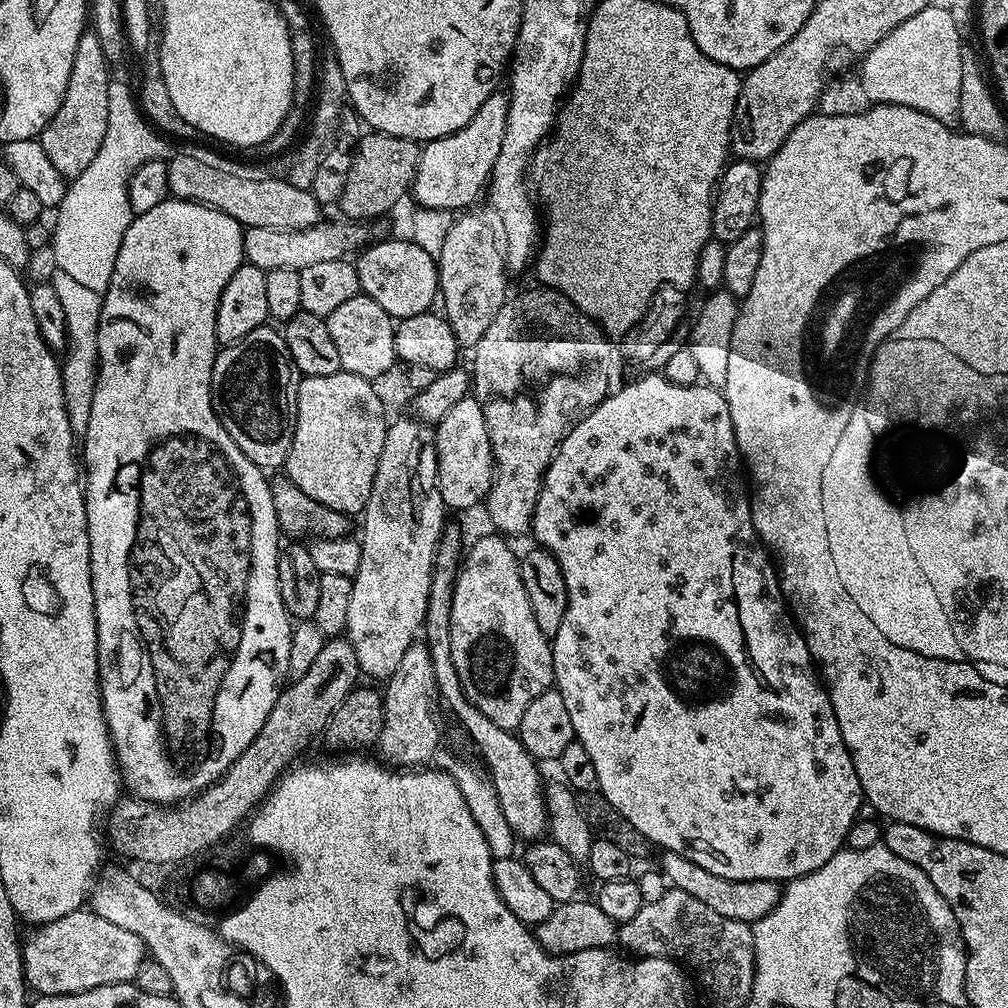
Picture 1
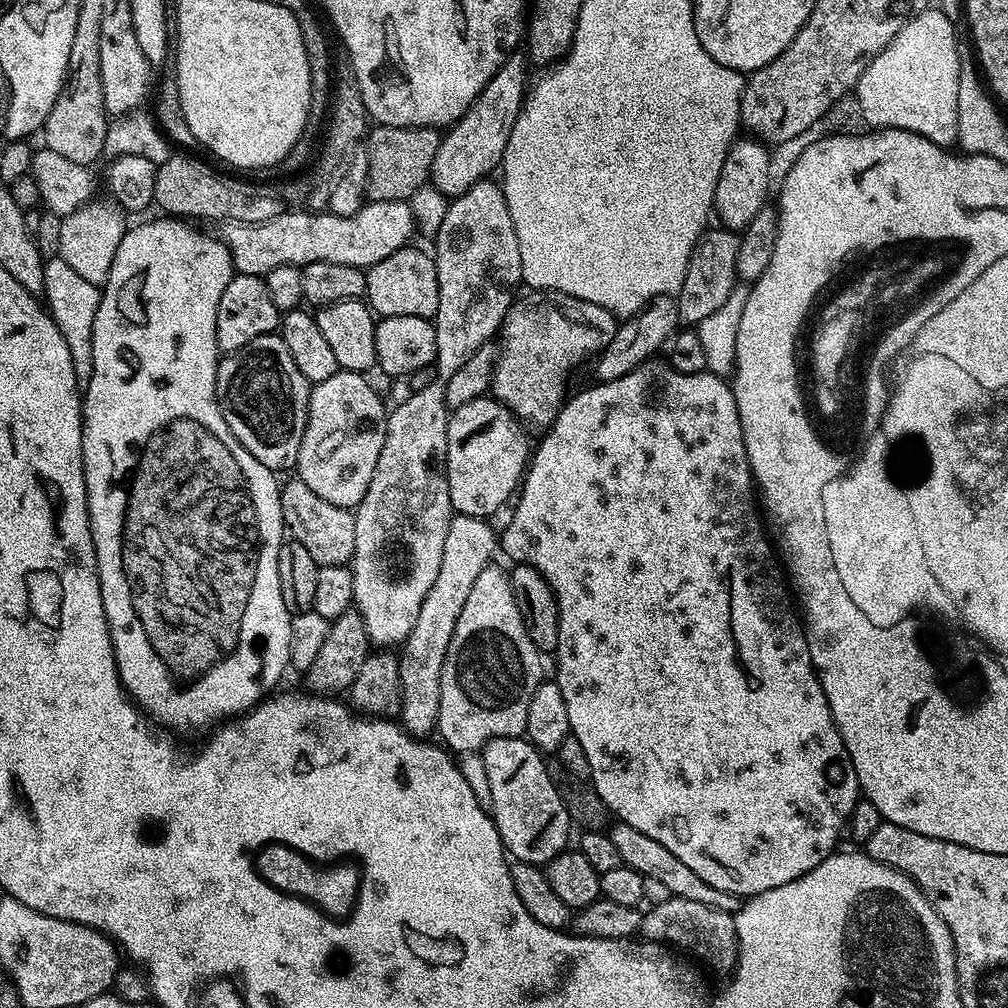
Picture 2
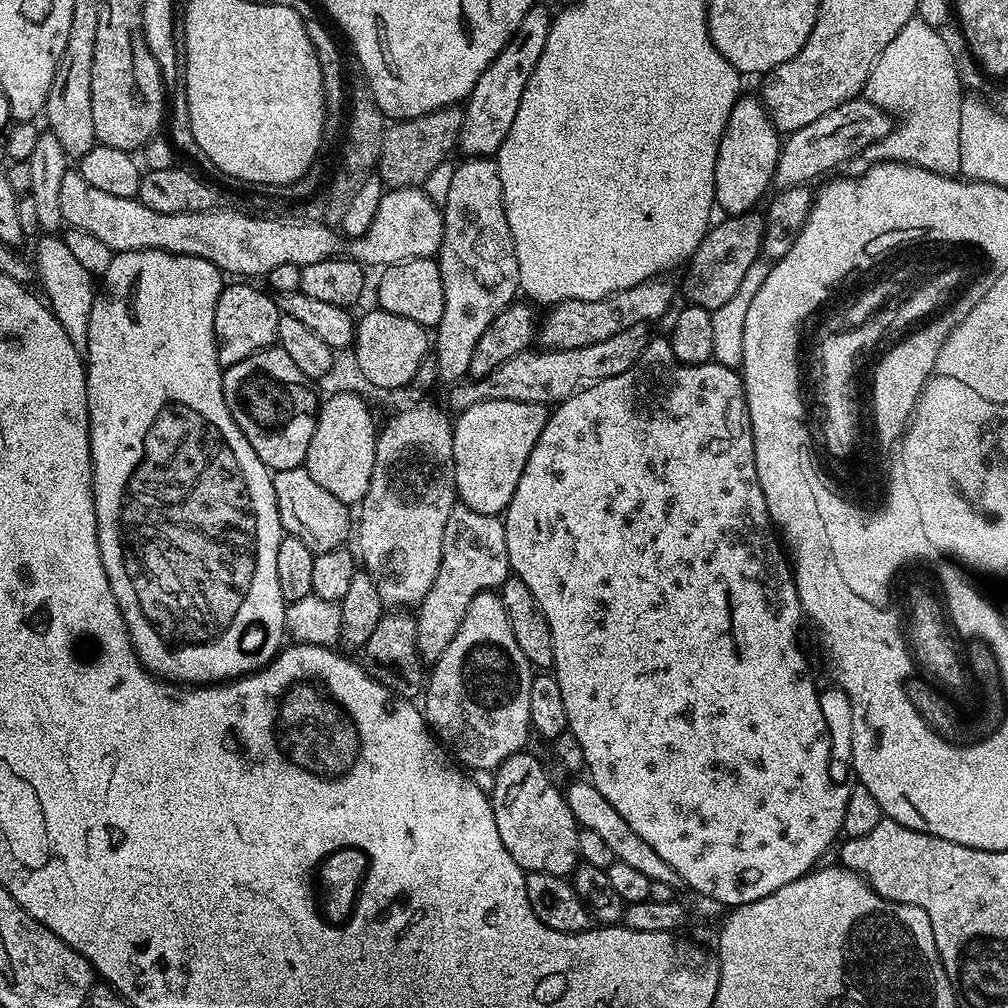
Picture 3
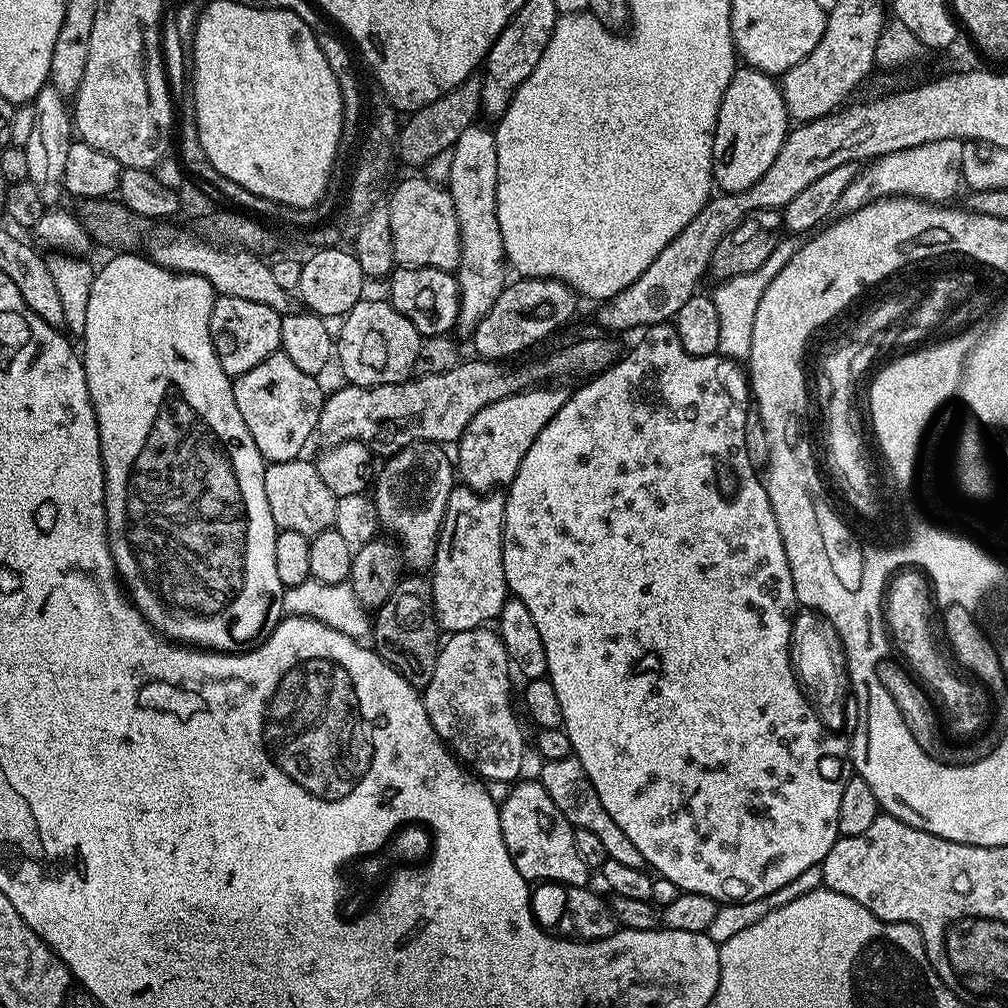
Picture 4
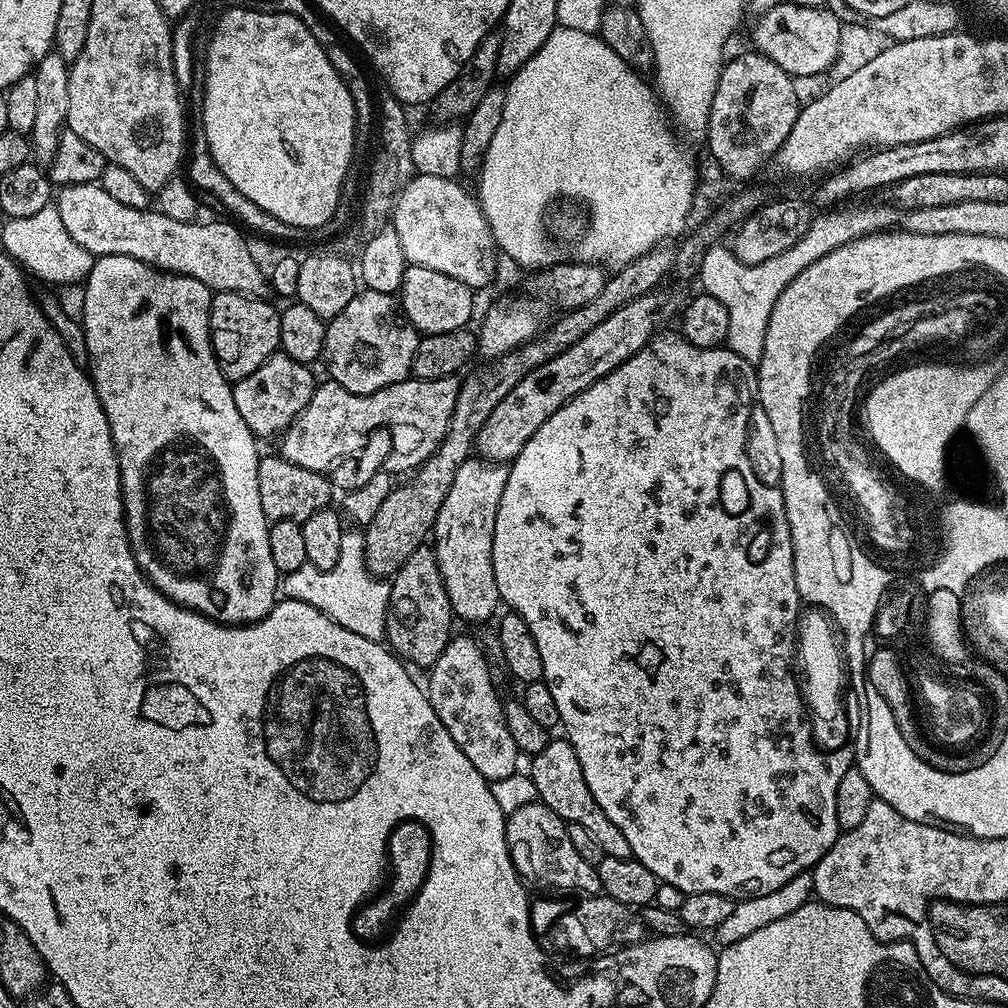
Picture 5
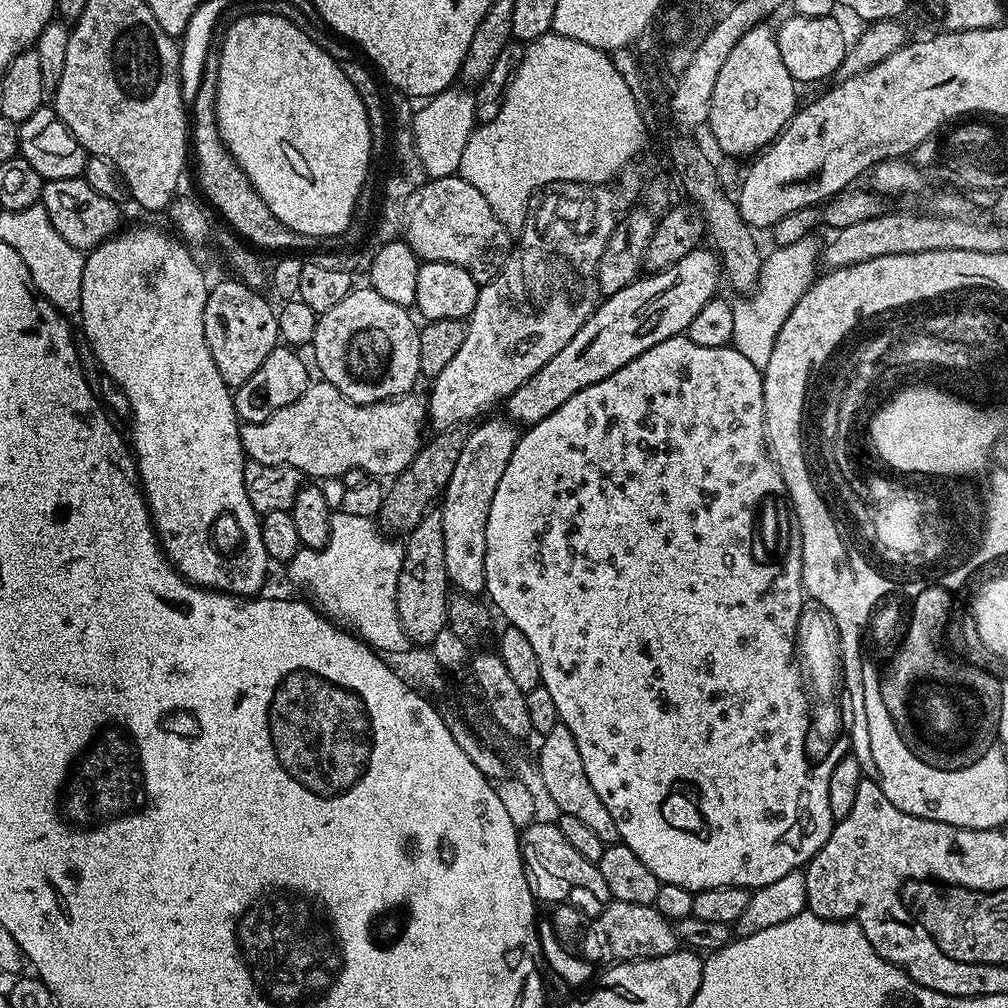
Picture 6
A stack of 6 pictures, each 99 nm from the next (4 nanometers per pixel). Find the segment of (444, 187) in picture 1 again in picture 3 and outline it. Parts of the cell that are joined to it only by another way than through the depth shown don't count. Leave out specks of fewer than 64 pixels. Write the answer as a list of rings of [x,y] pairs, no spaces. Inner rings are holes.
[[[536,3],[526,18],[522,18],[518,30],[514,30],[510,42],[506,42],[498,58],[482,70],[482,78],[478,78],[464,108],[458,148],[461,153],[464,151],[465,157],[495,157],[502,142],[506,142],[506,134],[510,134],[510,125],[514,123],[514,114],[518,114],[518,102],[522,102],[522,90],[526,90],[526,82],[530,82],[530,74],[534,74],[538,58],[542,58],[542,50],[546,50],[546,38],[552,29],[553,19],[553,13],[548,13],[543,3]]]

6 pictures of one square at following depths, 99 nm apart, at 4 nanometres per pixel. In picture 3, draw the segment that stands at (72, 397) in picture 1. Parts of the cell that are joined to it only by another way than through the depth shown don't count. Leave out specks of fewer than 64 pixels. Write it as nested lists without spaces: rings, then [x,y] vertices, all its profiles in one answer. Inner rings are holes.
[[[44,234],[36,242],[34,267],[35,279],[38,283],[40,282],[39,291],[48,307],[51,308],[54,318],[58,318],[58,326],[66,330],[66,338],[74,342],[74,350],[78,350],[81,354],[87,353],[90,310],[94,306],[98,291],[97,281],[92,281],[95,280],[94,273],[78,262],[63,235]]]

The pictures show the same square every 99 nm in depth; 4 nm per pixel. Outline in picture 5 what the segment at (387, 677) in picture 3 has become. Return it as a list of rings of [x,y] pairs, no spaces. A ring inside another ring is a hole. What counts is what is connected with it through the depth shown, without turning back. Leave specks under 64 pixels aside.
[[[421,546],[414,550],[414,554],[410,554],[396,575],[391,577],[390,587],[392,593],[388,599],[384,631],[387,647],[409,665],[417,664],[423,670],[431,669],[454,636],[452,607],[438,570],[435,547]]]

